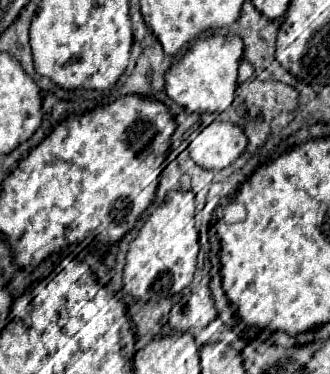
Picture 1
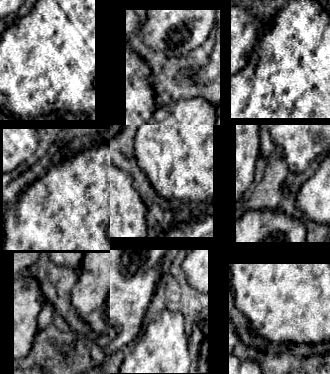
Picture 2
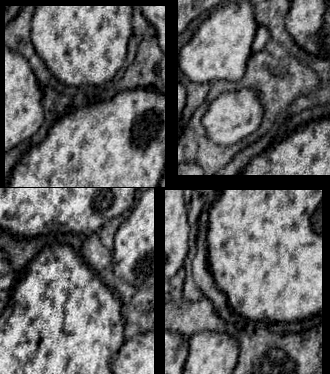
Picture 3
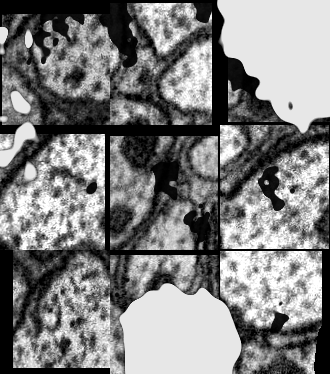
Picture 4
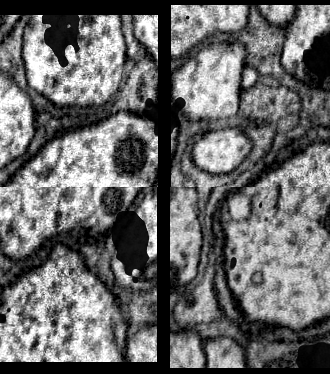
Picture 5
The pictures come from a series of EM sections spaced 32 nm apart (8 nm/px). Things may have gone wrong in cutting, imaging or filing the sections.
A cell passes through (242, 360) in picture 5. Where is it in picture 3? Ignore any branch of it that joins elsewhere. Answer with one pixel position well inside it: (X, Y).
(212, 356)

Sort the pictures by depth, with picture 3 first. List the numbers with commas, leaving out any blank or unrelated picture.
3, 2, 4, 1, 5

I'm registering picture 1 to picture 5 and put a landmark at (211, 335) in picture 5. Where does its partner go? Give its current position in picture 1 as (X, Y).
(206, 341)

